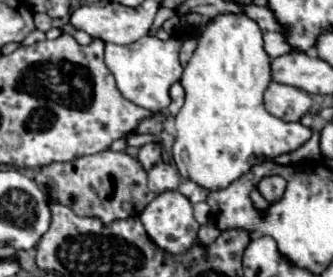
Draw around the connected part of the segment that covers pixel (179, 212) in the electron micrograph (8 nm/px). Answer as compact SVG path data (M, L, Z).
M166 191L166 193L160 193L142 213L140 213L140 219L144 223L144 229L146 233L150 235L150 239L164 251L172 253L172 255L180 255L180 253L186 253L196 237L198 237L198 221L194 219L194 213L192 213L192 203L188 197L184 197L180 191Z

